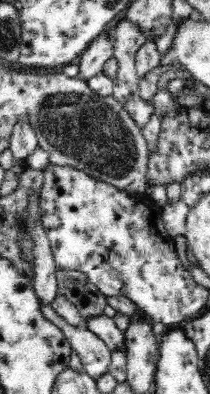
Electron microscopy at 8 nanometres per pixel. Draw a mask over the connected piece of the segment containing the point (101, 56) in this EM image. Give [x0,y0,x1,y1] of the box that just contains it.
[76,30,114,81]

